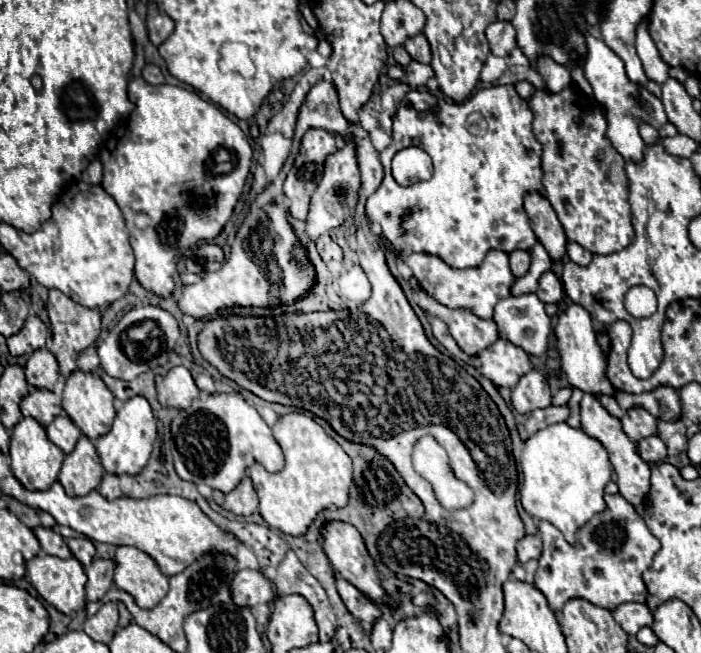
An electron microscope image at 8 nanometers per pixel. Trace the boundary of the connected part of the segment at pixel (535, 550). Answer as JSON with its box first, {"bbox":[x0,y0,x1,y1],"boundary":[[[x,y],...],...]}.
{"bbox":[518,535,542,563],"boundary":[[[526,535],[522,541],[518,541],[518,559],[520,563],[526,563],[530,559],[538,559],[542,553],[542,541],[538,535]]]}

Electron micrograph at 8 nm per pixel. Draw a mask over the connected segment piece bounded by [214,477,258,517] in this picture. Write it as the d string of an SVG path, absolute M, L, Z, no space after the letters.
M244 477L238 483L238 487L228 495L222 495L220 491L214 491L214 501L220 507L232 511L234 515L244 515L244 517L252 515L258 509L258 495L256 495L256 491L252 487L250 477Z

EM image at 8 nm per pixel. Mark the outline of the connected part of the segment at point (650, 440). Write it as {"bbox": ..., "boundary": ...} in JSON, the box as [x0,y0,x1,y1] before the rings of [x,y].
{"bbox":[638,437,666,463],"boundary":[[[646,437],[638,443],[638,451],[640,451],[640,457],[646,461],[646,463],[660,463],[666,459],[666,445],[660,437]]]}

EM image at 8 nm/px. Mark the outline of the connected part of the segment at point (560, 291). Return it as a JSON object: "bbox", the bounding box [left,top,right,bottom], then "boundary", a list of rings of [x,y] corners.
{"bbox":[536,271,564,303],"boundary":[[[546,271],[542,277],[540,277],[540,285],[538,285],[538,291],[536,291],[538,299],[542,303],[560,303],[562,297],[564,297],[564,287],[560,283],[560,279],[552,273],[552,271]]]}

